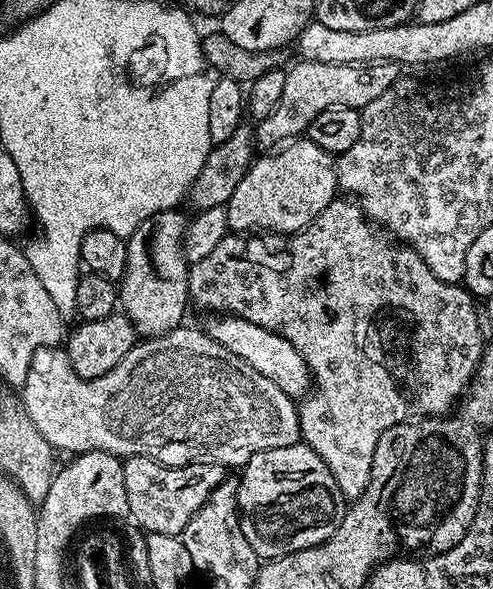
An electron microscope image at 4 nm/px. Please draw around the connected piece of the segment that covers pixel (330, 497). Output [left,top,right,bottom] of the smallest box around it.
[238,441,346,560]

